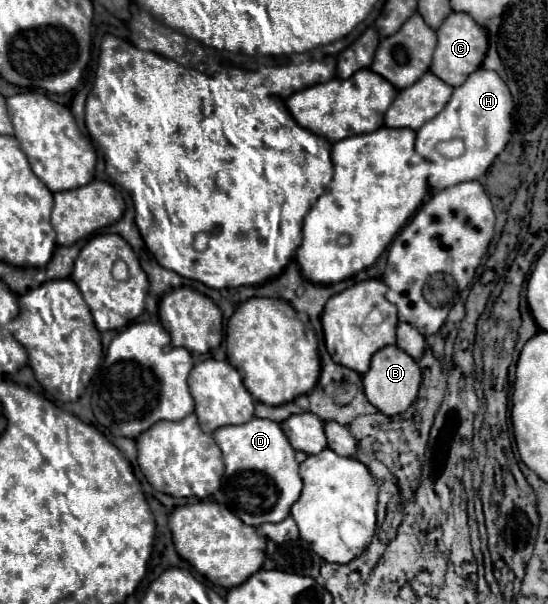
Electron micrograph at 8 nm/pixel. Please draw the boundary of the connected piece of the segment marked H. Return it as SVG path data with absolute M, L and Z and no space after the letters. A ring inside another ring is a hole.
M477 69L467 77L463 85L455 87L453 97L449 99L445 109L417 131L417 141L415 141L417 153L435 163L435 173L429 177L429 183L435 189L443 189L463 181L475 181L481 175L485 175L493 159L509 143L511 109L513 109L513 99L511 99L509 87L495 71ZM455 137L463 139L465 153L459 159L445 159L437 155L435 145L439 141L449 141Z

